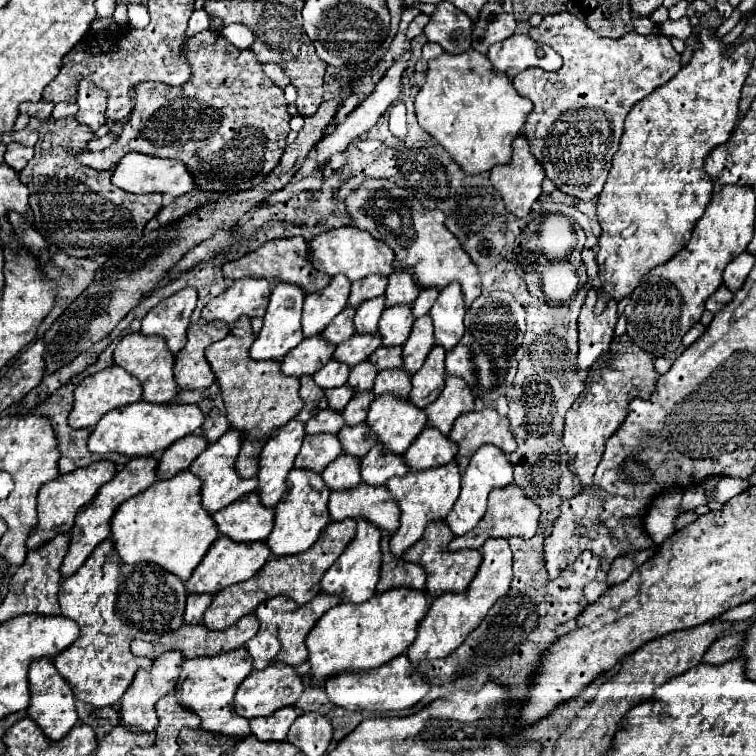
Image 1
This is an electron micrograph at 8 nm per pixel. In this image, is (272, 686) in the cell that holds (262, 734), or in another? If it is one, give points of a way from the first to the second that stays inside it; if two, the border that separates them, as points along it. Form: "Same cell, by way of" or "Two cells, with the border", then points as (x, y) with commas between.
Two cells, with the border (249, 719), (271, 716), (274, 715), (274, 712), (277, 712), (282, 708), (294, 705)

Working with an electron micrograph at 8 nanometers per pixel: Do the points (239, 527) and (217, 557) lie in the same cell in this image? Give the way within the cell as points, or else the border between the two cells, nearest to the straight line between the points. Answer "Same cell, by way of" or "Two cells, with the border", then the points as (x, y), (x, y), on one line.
Two cells, with the border (220, 534), (227, 537), (227, 539), (235, 540), (235, 543), (254, 543), (258, 540), (266, 541)

